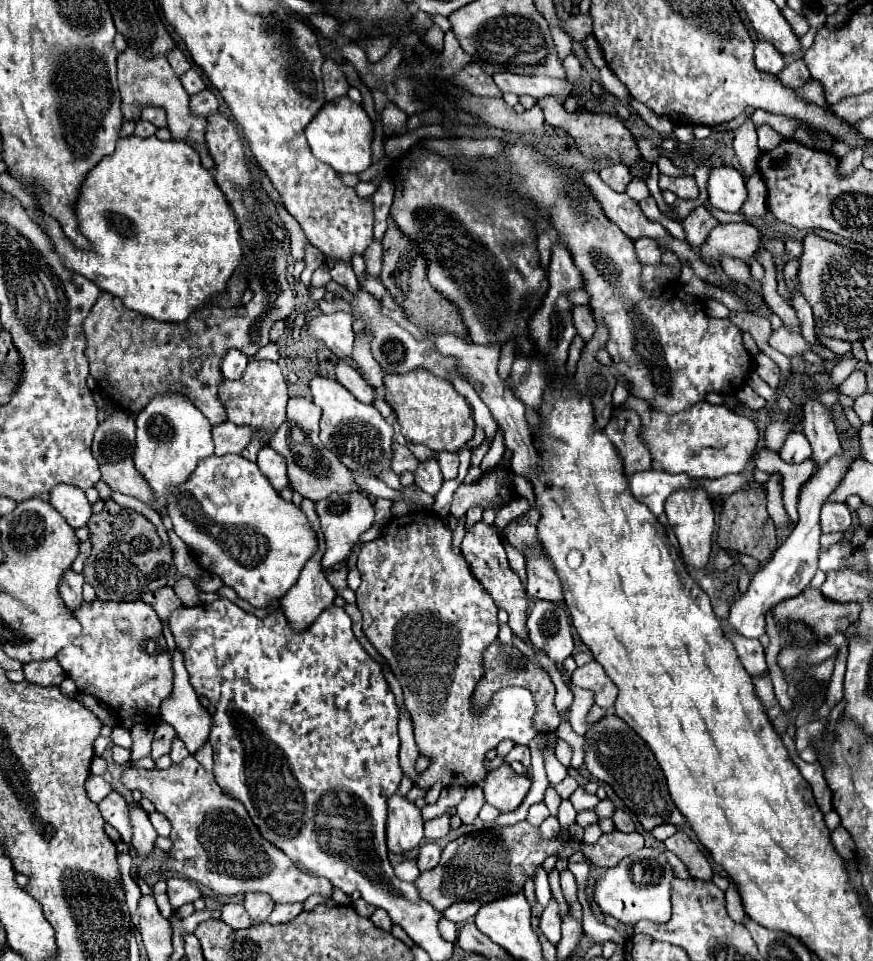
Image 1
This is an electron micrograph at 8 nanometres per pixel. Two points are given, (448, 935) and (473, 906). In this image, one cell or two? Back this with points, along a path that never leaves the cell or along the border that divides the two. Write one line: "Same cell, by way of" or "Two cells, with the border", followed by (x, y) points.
Two cells, with the border (442, 916), (445, 916), (449, 921), (452, 921), (453, 923), (459, 925)

